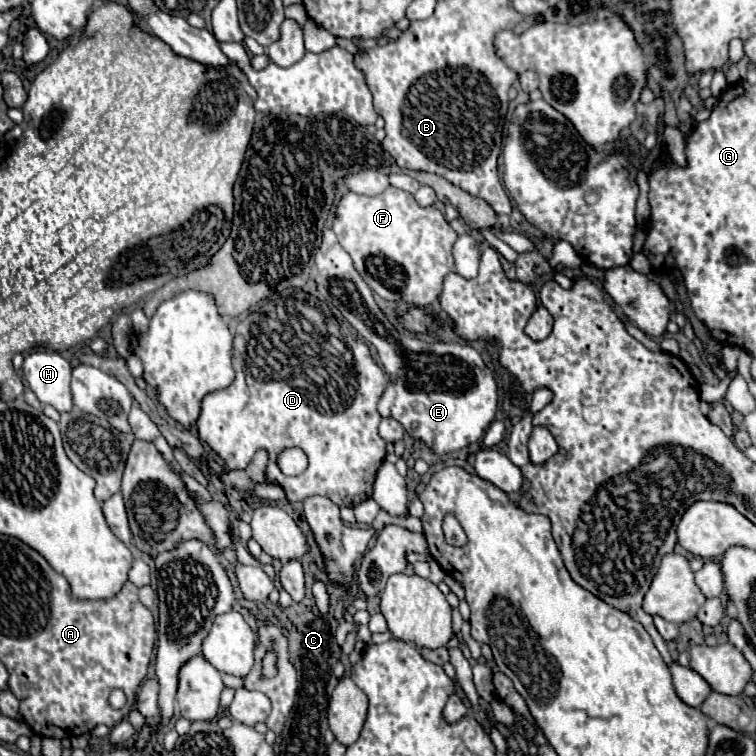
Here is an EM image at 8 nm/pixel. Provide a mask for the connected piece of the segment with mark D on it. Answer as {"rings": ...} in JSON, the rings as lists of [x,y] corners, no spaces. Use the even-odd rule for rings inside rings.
{"rings":[[[294,290],[290,292],[288,296],[276,296],[268,302],[264,302],[256,312],[250,314],[250,318],[242,320],[236,328],[236,336],[234,336],[234,356],[232,356],[232,364],[236,368],[236,380],[230,384],[230,388],[226,390],[218,390],[218,392],[212,392],[208,394],[204,400],[202,400],[202,412],[200,412],[200,418],[196,422],[198,426],[198,436],[202,442],[206,442],[226,464],[226,468],[246,468],[246,464],[252,460],[252,456],[256,454],[256,450],[266,450],[268,452],[268,468],[266,468],[266,474],[268,474],[268,480],[282,486],[288,500],[290,502],[296,502],[296,500],[304,500],[306,496],[312,496],[312,494],[320,494],[320,496],[328,496],[334,504],[338,506],[356,506],[364,500],[368,500],[372,496],[372,484],[374,484],[374,478],[376,478],[376,472],[380,468],[380,464],[384,462],[384,456],[386,456],[386,442],[380,438],[378,434],[378,424],[380,424],[380,414],[376,410],[376,404],[386,388],[386,374],[384,370],[372,360],[372,354],[368,350],[368,346],[358,338],[354,336],[350,324],[342,318],[342,314],[338,314],[338,310],[332,310],[326,302],[318,300],[316,296],[312,294],[306,294],[302,290]],[[288,446],[298,446],[306,452],[310,464],[308,464],[308,470],[302,472],[300,476],[296,478],[290,478],[290,476],[284,476],[276,464],[276,456],[280,454],[280,450],[288,448]]]}

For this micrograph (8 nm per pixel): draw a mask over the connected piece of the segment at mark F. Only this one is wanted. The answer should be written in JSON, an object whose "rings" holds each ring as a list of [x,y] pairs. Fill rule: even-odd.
{"rings":[[[388,186],[378,196],[346,192],[336,206],[336,218],[332,230],[338,236],[340,246],[350,254],[358,274],[362,274],[364,282],[384,300],[392,302],[404,300],[420,308],[430,306],[442,294],[442,282],[446,274],[454,270],[452,244],[456,242],[458,234],[446,222],[444,214],[434,206],[428,208],[418,206],[412,194],[398,190],[394,186]],[[368,256],[382,256],[402,266],[406,274],[402,286],[396,288],[396,282],[394,288],[390,284],[384,286],[380,280],[372,278],[364,266],[364,260]]]}

